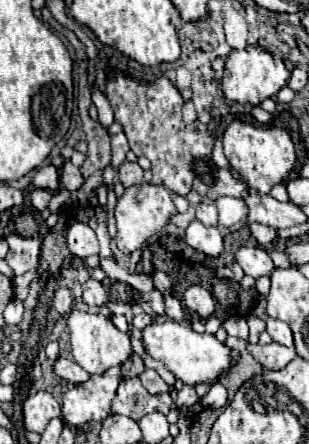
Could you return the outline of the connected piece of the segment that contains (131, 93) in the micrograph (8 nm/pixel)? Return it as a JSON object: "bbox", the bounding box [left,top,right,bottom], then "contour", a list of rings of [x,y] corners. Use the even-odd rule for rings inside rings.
{"bbox":[106,71,214,195],"contour":[[[114,71],[106,79],[106,97],[114,109],[114,121],[118,121],[128,137],[130,149],[136,157],[144,155],[152,163],[152,183],[162,183],[166,189],[188,195],[196,177],[196,163],[210,159],[214,139],[208,127],[198,119],[190,125],[182,121],[182,95],[166,77],[158,77],[152,83],[140,83]]]}

